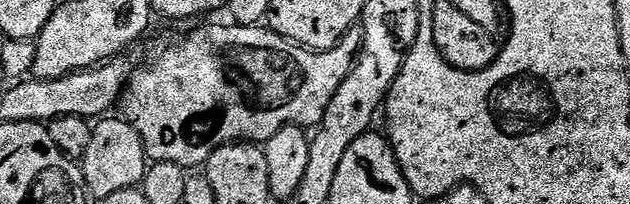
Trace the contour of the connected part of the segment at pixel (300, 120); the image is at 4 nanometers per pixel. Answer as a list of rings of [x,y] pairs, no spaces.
[[[229,24],[230,26],[202,26],[199,30],[191,32],[187,38],[182,38],[179,42],[174,42],[155,62],[150,62],[147,66],[142,66],[133,71],[130,81],[126,84],[126,89],[120,99],[120,110],[124,115],[125,121],[136,128],[136,132],[142,137],[142,142],[146,146],[146,156],[151,163],[171,162],[183,168],[202,168],[209,158],[216,151],[225,146],[230,146],[234,142],[253,142],[255,144],[265,144],[269,138],[276,136],[280,128],[285,126],[301,126],[303,128],[317,127],[322,121],[324,112],[336,96],[340,84],[353,69],[359,51],[362,49],[361,29],[355,28],[343,36],[337,46],[330,50],[317,51],[308,50],[305,46],[299,46],[296,42],[289,42],[288,39],[280,37],[274,30],[262,24]]]

